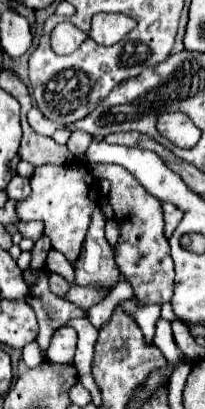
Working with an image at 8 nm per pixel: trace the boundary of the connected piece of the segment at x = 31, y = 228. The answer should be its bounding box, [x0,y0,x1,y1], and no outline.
[18,221,44,242]

